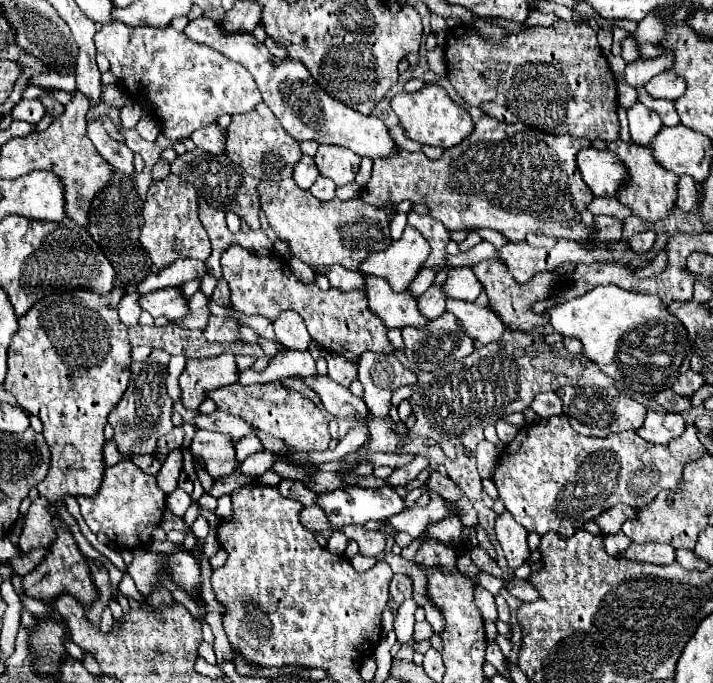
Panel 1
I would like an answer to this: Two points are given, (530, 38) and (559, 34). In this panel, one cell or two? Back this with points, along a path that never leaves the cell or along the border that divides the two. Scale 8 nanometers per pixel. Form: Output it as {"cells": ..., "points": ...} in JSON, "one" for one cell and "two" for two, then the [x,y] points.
{"cells":"one","points":[[548,42]]}

